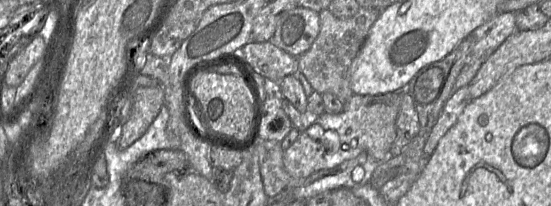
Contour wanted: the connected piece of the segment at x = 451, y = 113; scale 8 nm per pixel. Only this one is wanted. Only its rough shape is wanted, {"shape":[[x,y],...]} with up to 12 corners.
{"shape":[[468,85],[444,105],[424,146],[430,157],[472,101]]}

